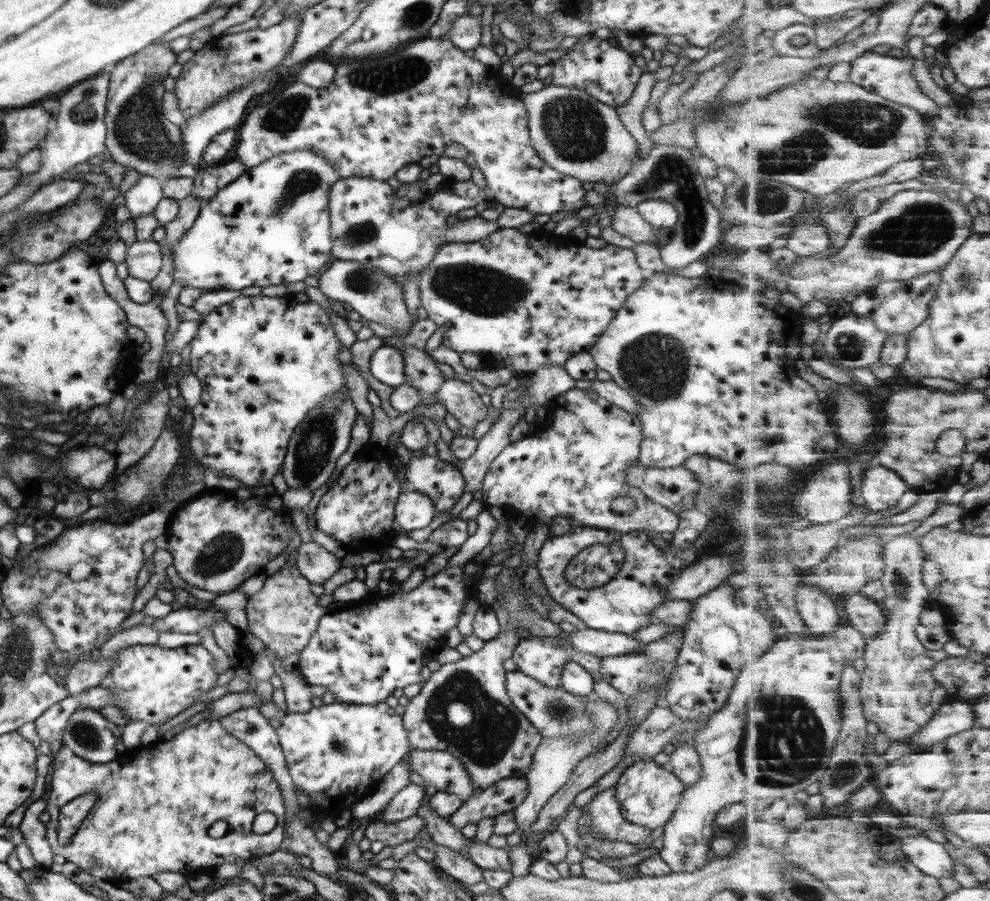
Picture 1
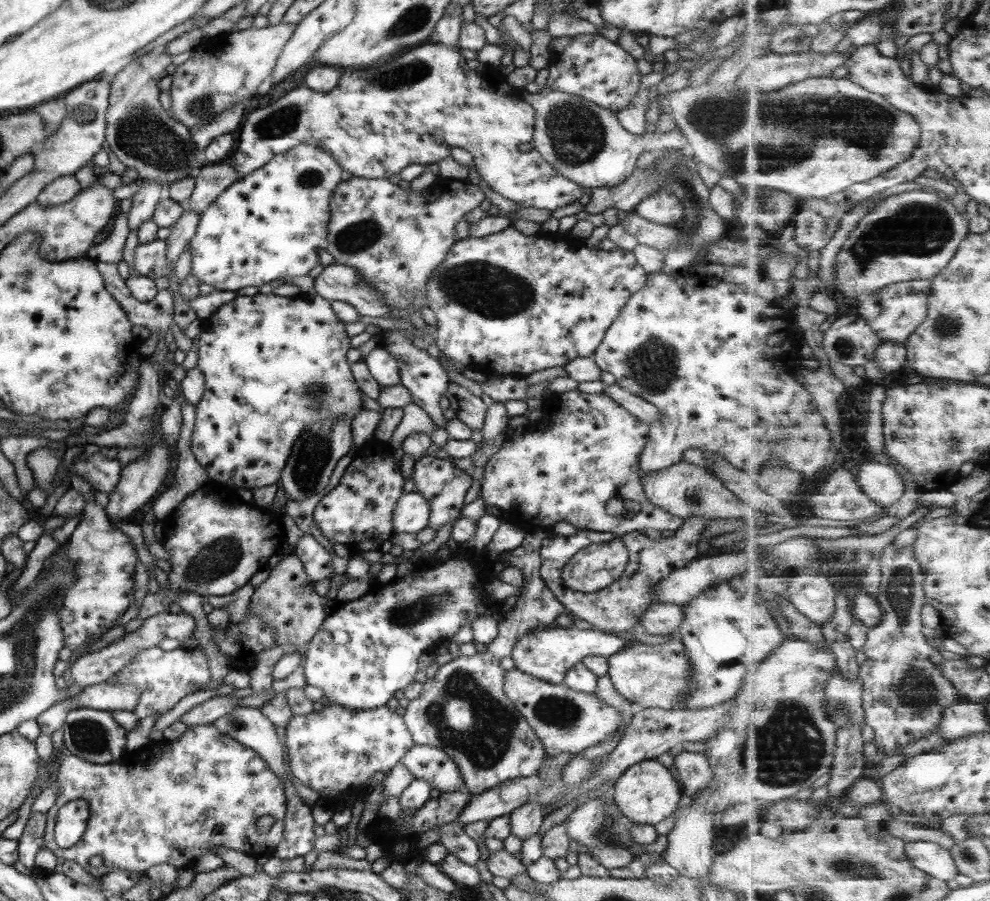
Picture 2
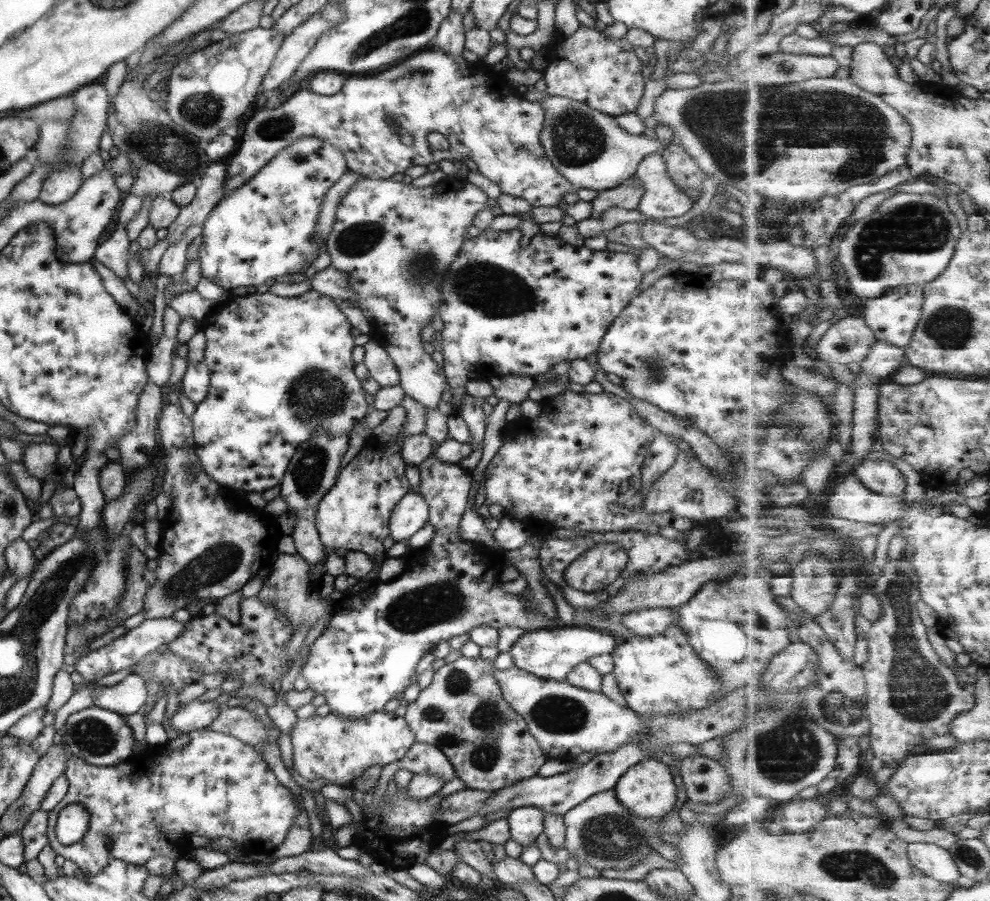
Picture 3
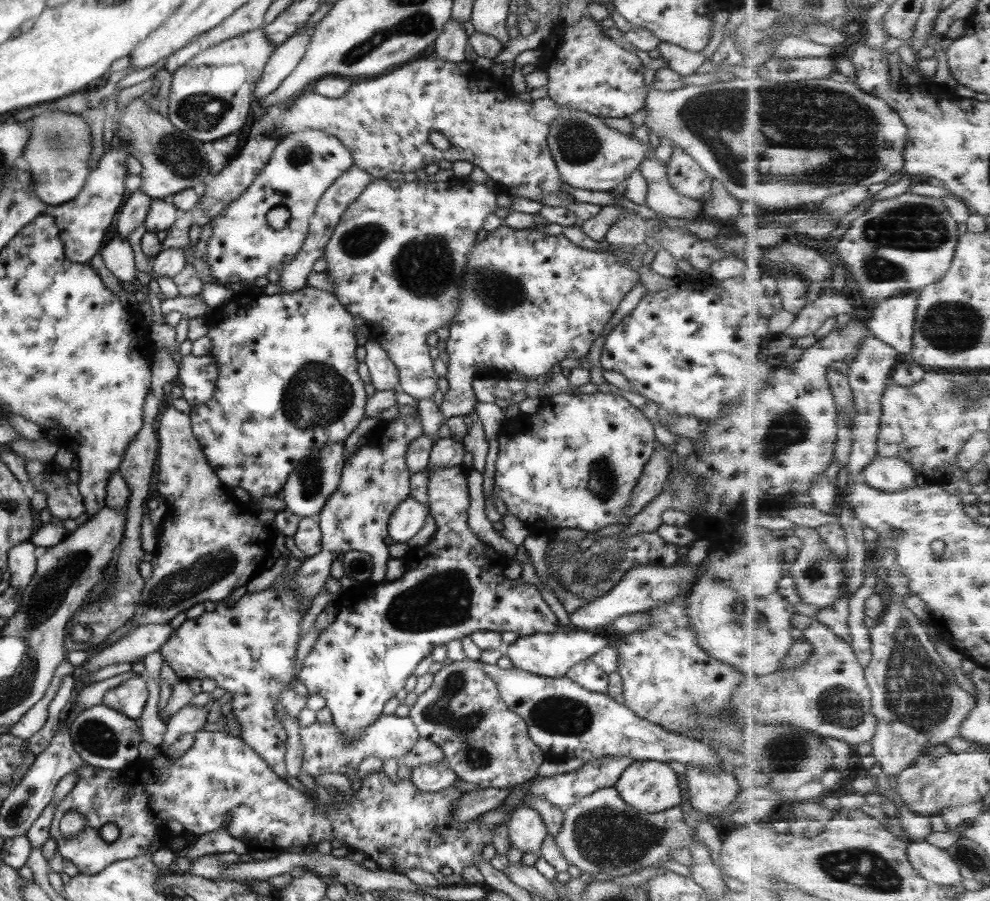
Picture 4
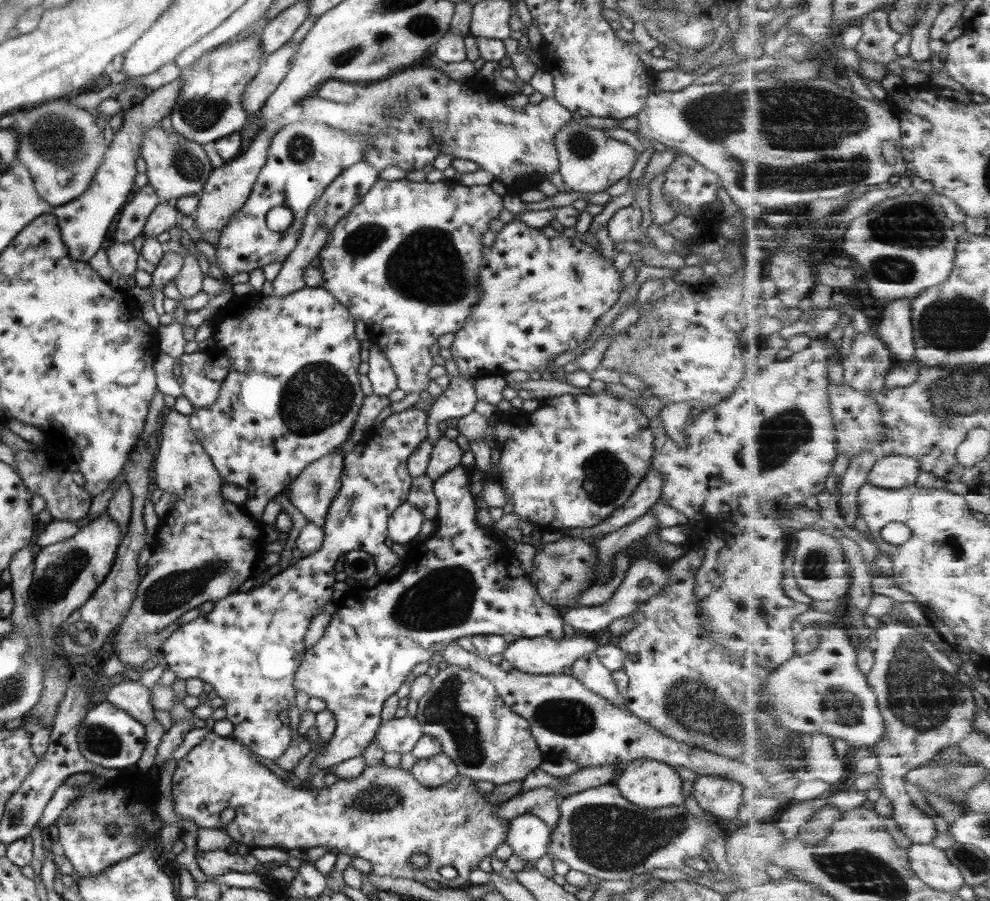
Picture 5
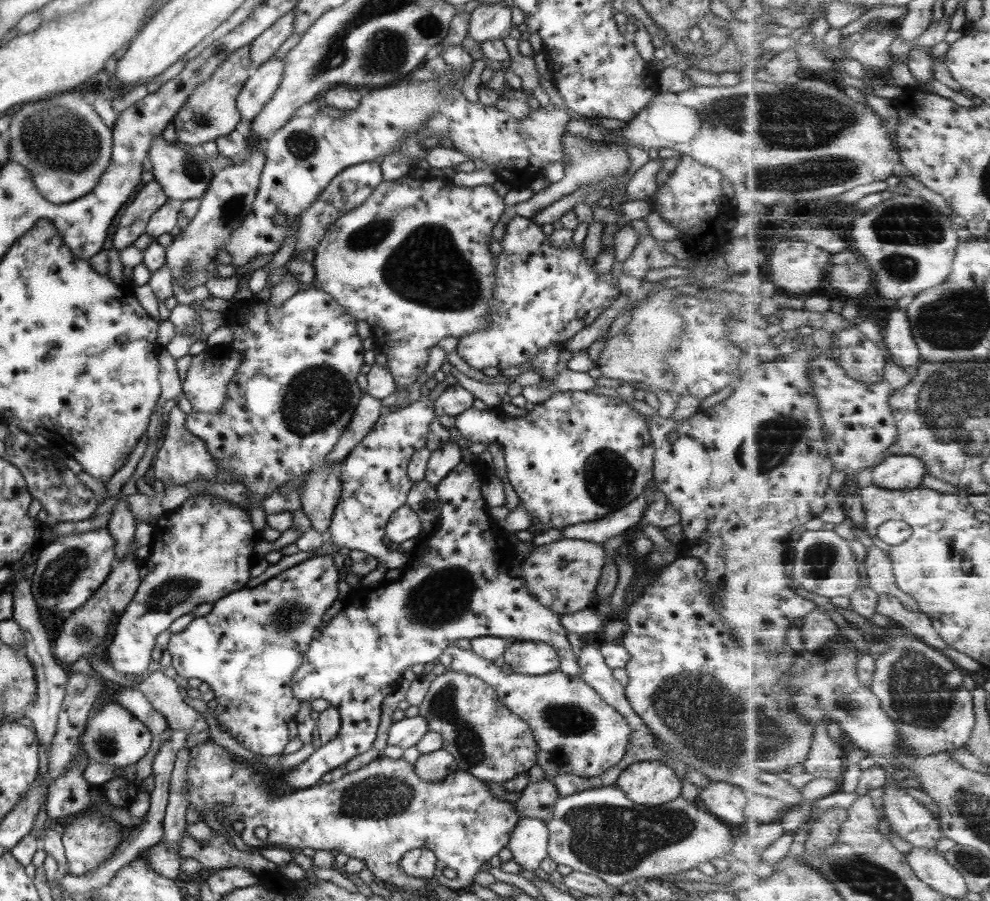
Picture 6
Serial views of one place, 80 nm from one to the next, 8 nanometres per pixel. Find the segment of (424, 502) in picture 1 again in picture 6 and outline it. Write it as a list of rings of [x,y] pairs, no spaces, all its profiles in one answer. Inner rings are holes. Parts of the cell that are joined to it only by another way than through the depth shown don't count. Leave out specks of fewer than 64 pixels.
[[[406,505],[399,506],[399,509],[396,509],[388,519],[384,536],[395,544],[400,544],[411,538],[421,538],[417,514]]]

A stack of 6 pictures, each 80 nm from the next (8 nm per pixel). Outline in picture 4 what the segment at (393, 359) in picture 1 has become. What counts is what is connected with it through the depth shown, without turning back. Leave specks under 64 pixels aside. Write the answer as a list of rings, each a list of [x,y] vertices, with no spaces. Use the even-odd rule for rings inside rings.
[[[369,336],[364,343],[366,355],[363,362],[368,368],[375,391],[397,389],[398,372],[386,352]]]

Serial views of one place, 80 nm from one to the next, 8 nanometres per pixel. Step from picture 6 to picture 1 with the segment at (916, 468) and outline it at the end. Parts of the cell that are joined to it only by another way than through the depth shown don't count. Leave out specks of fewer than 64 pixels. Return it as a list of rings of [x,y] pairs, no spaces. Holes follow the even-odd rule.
[[[873,464],[865,471],[860,489],[867,508],[872,513],[897,506],[903,494],[909,490],[909,484],[896,471]]]

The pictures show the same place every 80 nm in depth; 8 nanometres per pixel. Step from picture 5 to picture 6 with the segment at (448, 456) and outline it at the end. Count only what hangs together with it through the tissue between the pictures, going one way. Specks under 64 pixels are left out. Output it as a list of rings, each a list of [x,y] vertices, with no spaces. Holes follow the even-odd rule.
[[[453,441],[445,442],[439,450],[430,452],[427,460],[425,482],[435,487],[453,468],[462,462],[459,446]]]

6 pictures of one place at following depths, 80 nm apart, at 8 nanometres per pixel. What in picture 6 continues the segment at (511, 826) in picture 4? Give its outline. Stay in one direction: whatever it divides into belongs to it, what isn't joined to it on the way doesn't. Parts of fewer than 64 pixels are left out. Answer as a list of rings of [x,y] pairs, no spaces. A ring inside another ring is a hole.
[[[519,817],[510,832],[506,847],[521,869],[533,871],[547,857],[547,839],[548,828],[542,820]]]

